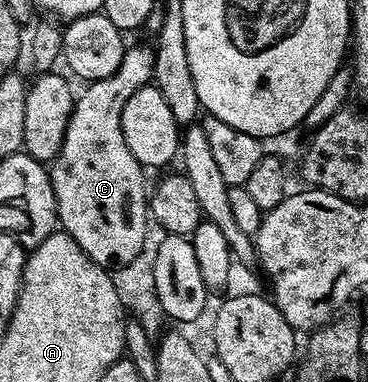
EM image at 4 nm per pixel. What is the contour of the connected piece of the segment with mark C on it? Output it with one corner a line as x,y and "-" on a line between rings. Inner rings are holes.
117,65
117,69
109,77
104,79
93,79
86,84
87,87
83,92
78,92
75,108
71,110
69,117
69,125
65,129
65,141
61,145
58,155
55,156
53,162
49,167
49,174
51,177
51,184
53,185
53,193
57,197
57,209
59,210
59,221
62,230
66,231
68,235
73,237
73,241
77,241
77,245
81,245
81,249
100,267
108,269
116,269
129,265
137,253
141,251
142,242
145,241
145,221
149,216
149,191
148,188
143,188
143,174
145,168
143,164
137,161
137,157
133,157
133,153
129,149
129,145
125,145
125,133
121,129
121,117
125,109
125,101
129,101
129,97
133,97
133,93
125,83
125,67

